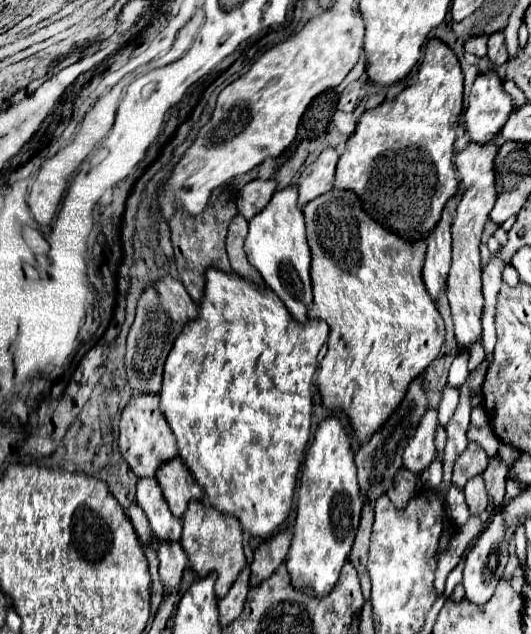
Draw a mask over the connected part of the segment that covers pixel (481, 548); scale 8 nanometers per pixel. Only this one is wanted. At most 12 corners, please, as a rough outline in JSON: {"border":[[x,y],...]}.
{"border":[[504,508],[464,562],[466,598],[492,598],[508,562]]}

